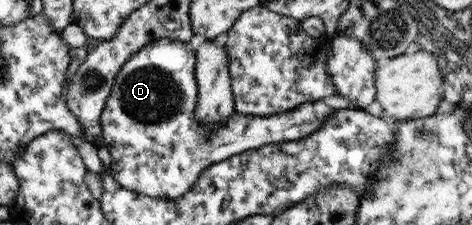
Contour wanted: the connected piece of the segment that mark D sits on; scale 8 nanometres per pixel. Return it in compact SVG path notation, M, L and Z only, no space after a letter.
M157 40L147 43L146 47L140 49L132 58L123 65L122 69L118 72L114 87L110 91L110 97L106 101L106 107L102 111L102 135L98 138L100 142L97 143L98 156L104 165L104 171L108 171L111 177L114 177L119 181L119 185L123 185L128 190L135 190L139 193L147 194L151 197L162 197L170 200L171 198L181 197L184 193L187 193L188 189L197 181L197 178L201 175L201 172L209 165L214 163L225 161L225 159L233 157L238 153L249 151L250 149L258 149L262 145L269 145L271 143L281 143L282 141L295 141L302 137L311 135L316 129L322 127L322 125L330 119L330 117L336 112L336 109L326 105L323 100L308 101L298 105L295 109L289 111L268 115L268 116L246 116L243 114L237 115L233 113L233 119L230 123L219 125L212 132L208 133L208 129L200 124L195 117L196 101L198 100L198 85L195 77L195 64L196 64L196 51L191 48L188 42L181 42L177 40Z

